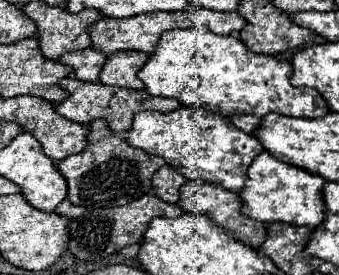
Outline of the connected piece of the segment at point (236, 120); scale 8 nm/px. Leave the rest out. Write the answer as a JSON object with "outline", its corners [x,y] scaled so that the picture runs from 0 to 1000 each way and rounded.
{"outline":[[[690,415],[690,422],[678,422],[673,429],[696,465],[708,465],[714,480],[726,480],[726,487],[743,487],[755,465],[761,465],[761,451],[767,451],[767,429],[761,422],[743,422],[743,415]]]}

